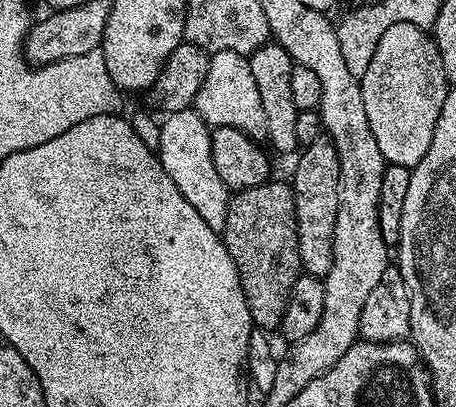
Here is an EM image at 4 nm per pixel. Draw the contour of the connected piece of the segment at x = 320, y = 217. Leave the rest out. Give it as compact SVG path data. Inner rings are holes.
M326 135L302 146L298 157L299 162L295 165L295 174L289 177L289 184L295 200L299 263L306 276L323 279L329 267L333 267L333 231L337 227L339 202L339 160L330 137Z

